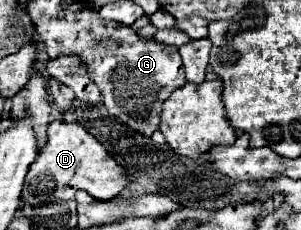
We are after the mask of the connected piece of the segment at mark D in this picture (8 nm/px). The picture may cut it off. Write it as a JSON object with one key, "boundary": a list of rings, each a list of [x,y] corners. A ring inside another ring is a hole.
{"boundary":[[[53,121],[47,131],[47,145],[31,165],[23,189],[23,201],[39,207],[49,203],[49,199],[69,201],[75,191],[83,189],[99,201],[115,199],[127,187],[127,171],[109,155],[109,151],[89,135],[79,123]]]}

